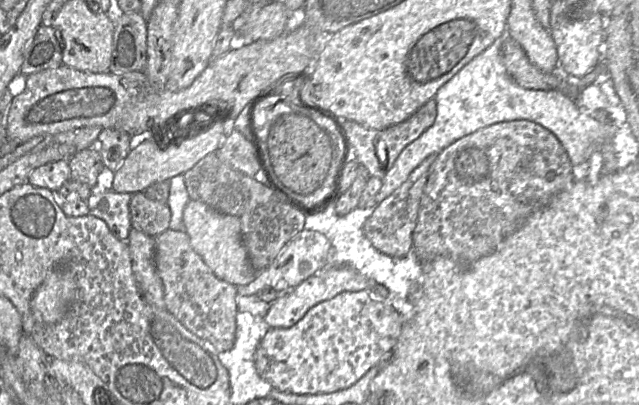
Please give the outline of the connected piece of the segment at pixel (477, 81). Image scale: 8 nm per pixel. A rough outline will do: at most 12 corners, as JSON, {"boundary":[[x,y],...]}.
{"boundary":[[507,33],[436,92],[433,124],[400,152],[373,208],[428,156],[492,124],[552,132],[578,175],[615,127],[560,91],[519,86]]}

